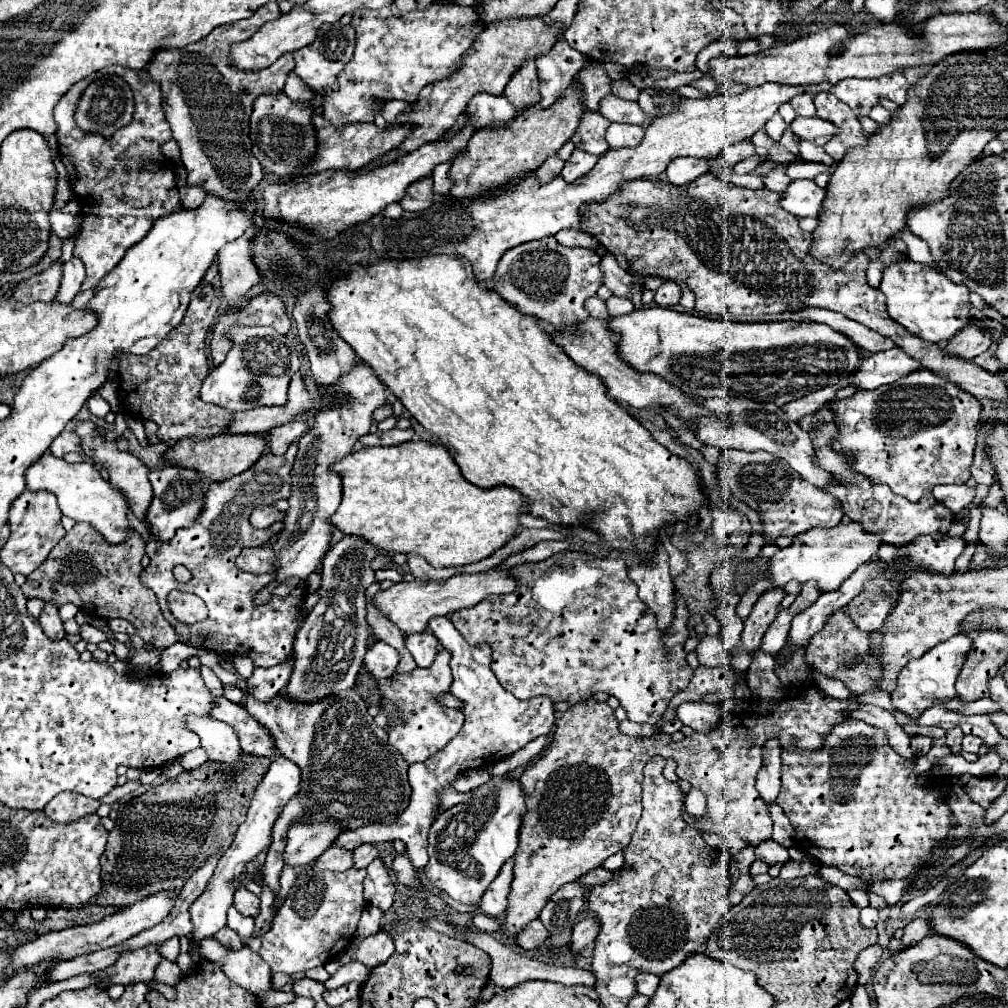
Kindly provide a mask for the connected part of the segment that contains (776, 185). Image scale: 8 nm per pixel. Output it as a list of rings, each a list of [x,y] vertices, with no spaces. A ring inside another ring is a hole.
[[[772,170],[762,176],[762,182],[764,182],[764,188],[768,188],[772,192],[782,192],[790,180],[782,170]]]

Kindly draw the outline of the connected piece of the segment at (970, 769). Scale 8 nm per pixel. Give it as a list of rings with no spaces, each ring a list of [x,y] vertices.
[[[994,750],[994,752],[986,752],[984,756],[978,756],[976,762],[966,762],[964,758],[960,760],[960,772],[956,774],[972,774],[972,776],[986,776],[986,774],[994,774],[998,768],[1000,768],[1000,754]]]

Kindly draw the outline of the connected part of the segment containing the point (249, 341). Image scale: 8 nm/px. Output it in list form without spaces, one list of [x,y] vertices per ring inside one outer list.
[[[232,324],[226,330],[232,348],[222,366],[212,368],[206,376],[200,398],[208,404],[222,406],[228,412],[252,410],[258,406],[284,406],[288,402],[288,382],[298,372],[298,352],[288,336],[278,334],[270,326]]]

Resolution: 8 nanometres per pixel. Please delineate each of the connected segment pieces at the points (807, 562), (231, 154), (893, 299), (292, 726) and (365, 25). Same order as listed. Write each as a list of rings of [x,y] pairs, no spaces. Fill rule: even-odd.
[[[858,522],[852,524],[838,524],[830,530],[822,528],[810,528],[808,532],[800,534],[800,544],[792,544],[788,548],[778,550],[772,556],[772,574],[774,584],[784,586],[788,580],[816,580],[822,588],[822,592],[838,590],[850,574],[862,566],[864,562],[876,558],[876,552],[882,544],[882,538],[876,534],[866,534]]]
[[[278,4],[262,6],[262,10],[248,20],[212,30],[212,34],[202,42],[190,44],[182,50],[158,52],[154,62],[148,66],[154,82],[160,82],[162,86],[166,120],[172,126],[174,140],[180,144],[182,162],[188,172],[188,186],[202,186],[206,194],[234,204],[246,204],[264,178],[262,166],[254,158],[248,138],[252,102],[260,94],[282,92],[288,74],[294,70],[294,58],[292,54],[284,54],[266,70],[242,74],[242,70],[234,70],[228,64],[228,52],[230,44],[248,40],[260,30],[260,26],[276,20],[278,16]]]
[[[908,258],[884,270],[880,290],[886,296],[886,310],[890,318],[926,342],[946,342],[970,322],[970,290],[954,284],[942,272],[916,264]]]
[[[350,688],[344,692],[344,696],[324,698],[322,702],[310,704],[310,706],[294,706],[288,698],[276,696],[270,702],[254,702],[250,694],[246,694],[246,710],[252,718],[256,718],[258,724],[262,724],[274,738],[274,744],[278,752],[292,760],[302,770],[302,782],[298,794],[290,798],[290,802],[284,806],[280,818],[276,820],[272,828],[272,844],[266,856],[266,862],[262,866],[264,884],[274,892],[274,908],[280,908],[284,900],[280,894],[280,874],[284,868],[282,853],[286,846],[286,832],[292,822],[322,822],[326,818],[336,820],[340,826],[352,830],[356,826],[364,826],[364,820],[388,820],[394,822],[402,810],[406,810],[412,788],[408,784],[408,764],[404,758],[386,742],[386,732],[376,726],[374,718],[368,714],[368,706],[364,700]]]
[[[432,4],[426,10],[412,10],[402,18],[390,14],[390,8],[358,10],[352,18],[356,30],[356,50],[346,70],[338,74],[338,90],[326,90],[322,116],[336,128],[358,122],[372,122],[382,106],[376,102],[404,100],[414,102],[428,84],[448,78],[462,66],[462,54],[484,30],[482,18],[470,6]]]

